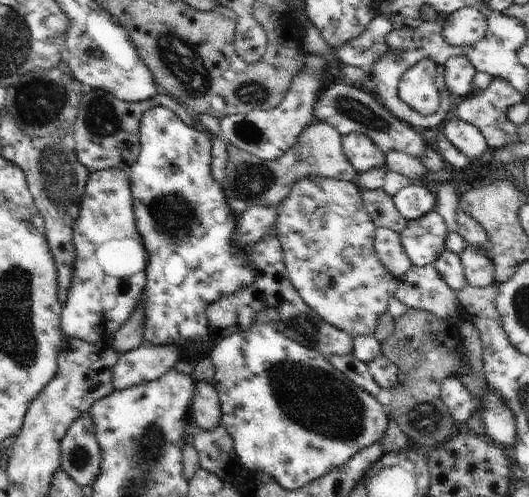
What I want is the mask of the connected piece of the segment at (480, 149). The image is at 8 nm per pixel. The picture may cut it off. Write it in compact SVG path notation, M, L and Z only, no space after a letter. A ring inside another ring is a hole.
M459 119L447 120L440 132L453 147L459 149L471 161L481 158L488 149L483 135L471 123Z

